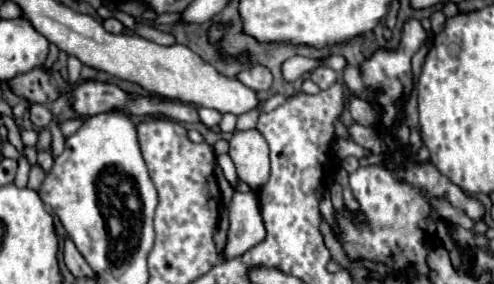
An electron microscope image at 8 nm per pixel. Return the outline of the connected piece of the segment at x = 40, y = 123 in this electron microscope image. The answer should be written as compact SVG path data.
M28 105L30 109L30 121L36 127L48 127L48 123L52 121L52 113L48 111L48 107L44 105Z

